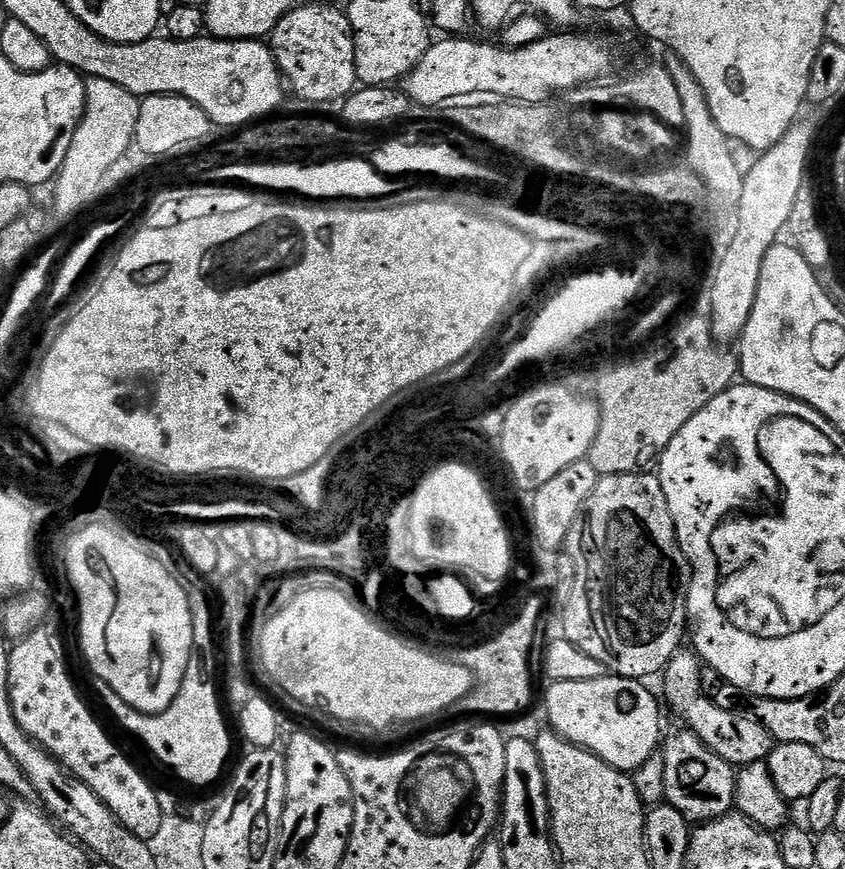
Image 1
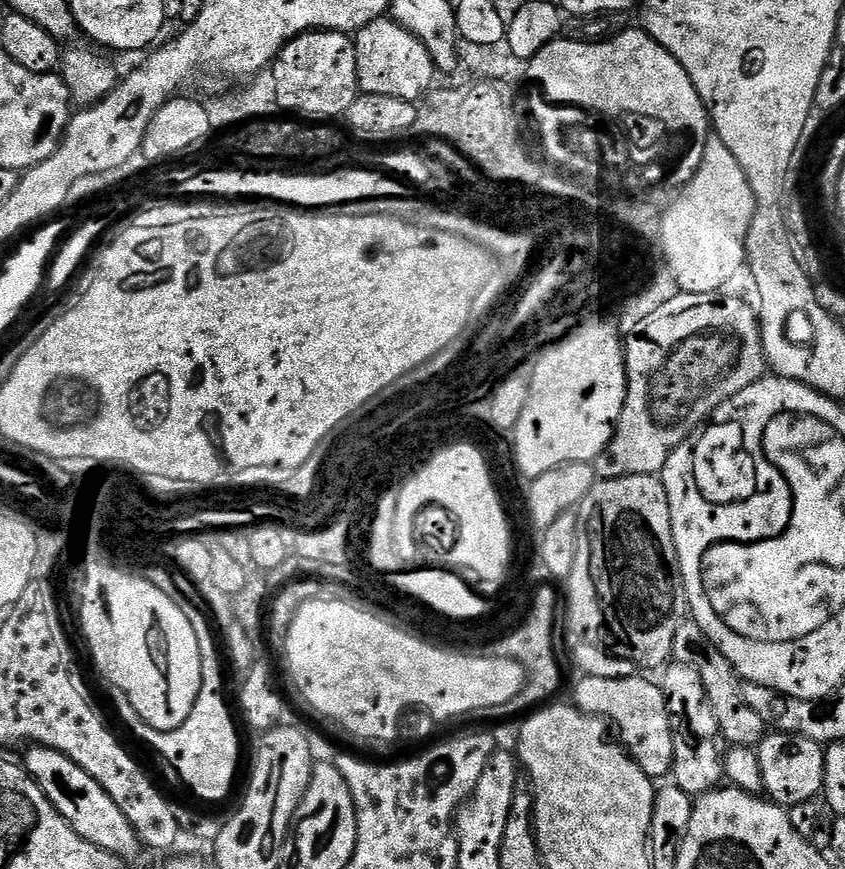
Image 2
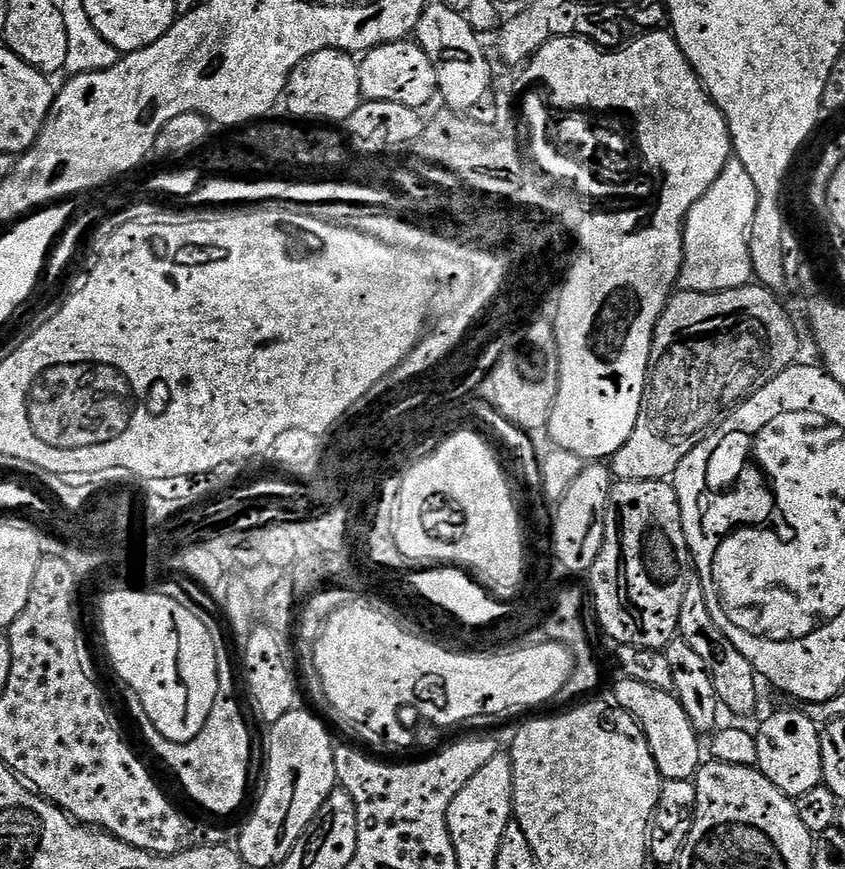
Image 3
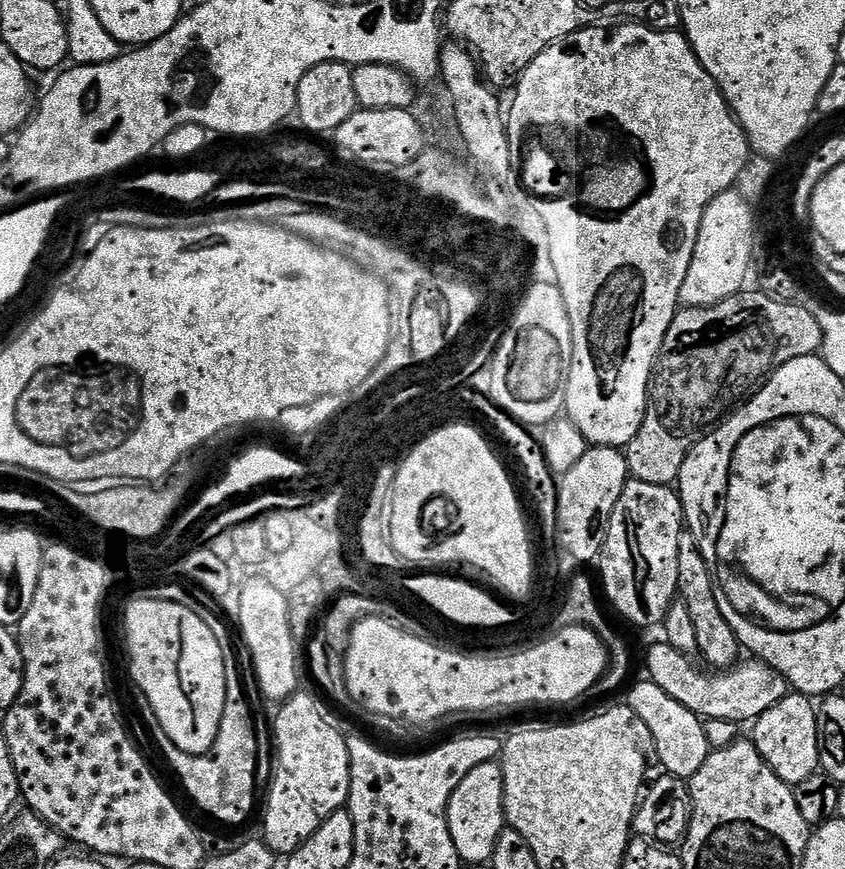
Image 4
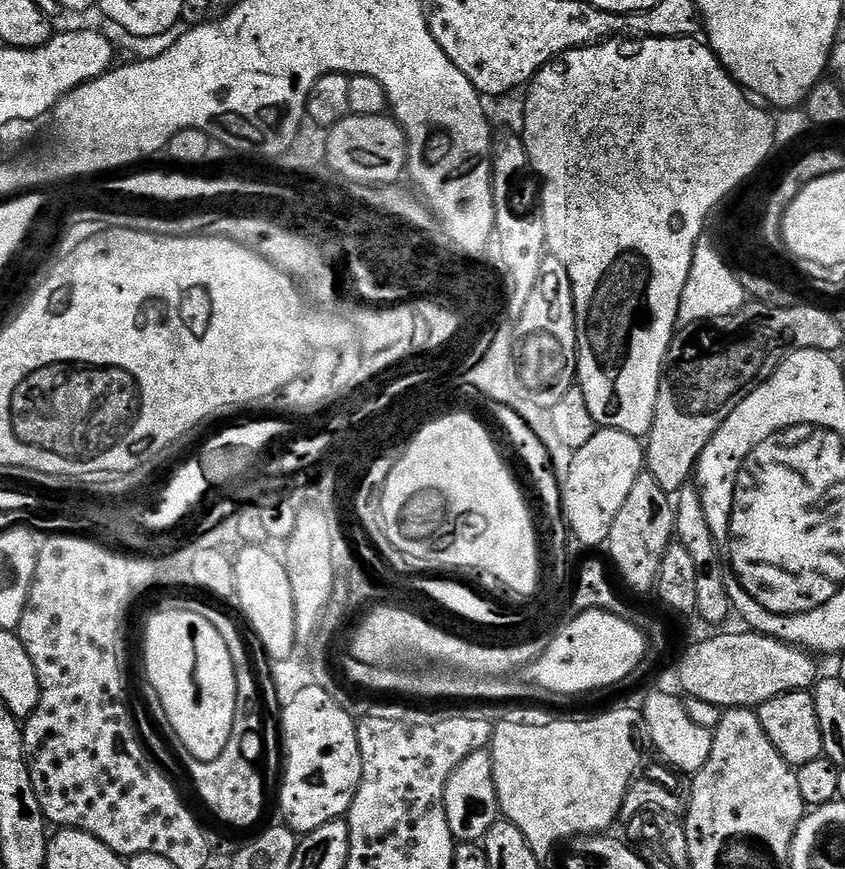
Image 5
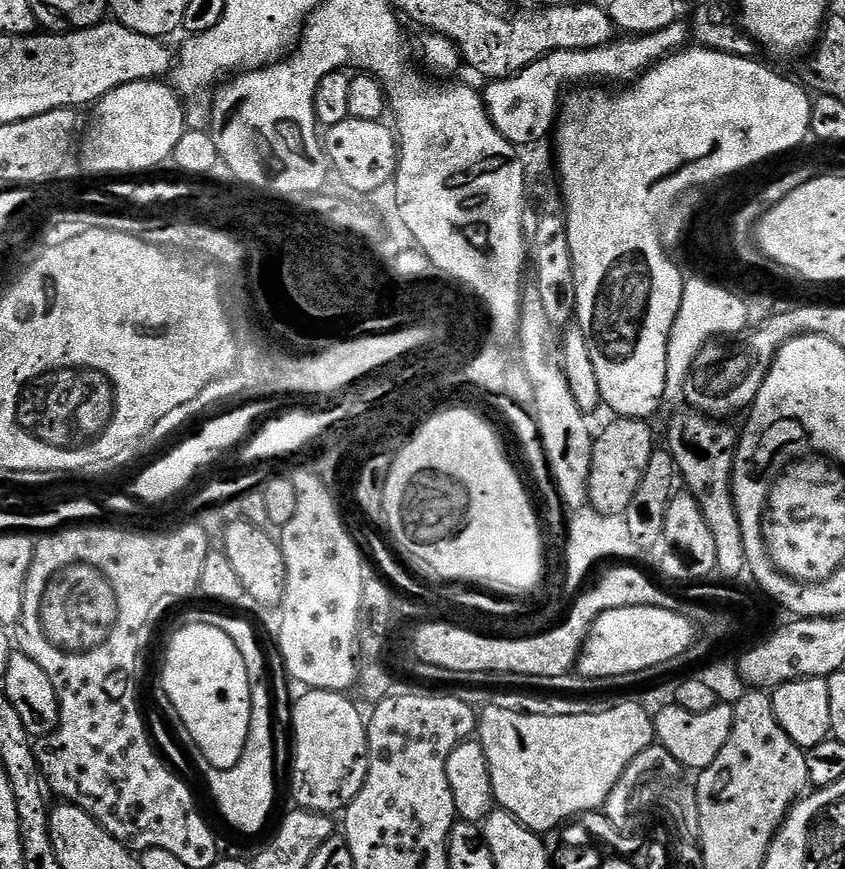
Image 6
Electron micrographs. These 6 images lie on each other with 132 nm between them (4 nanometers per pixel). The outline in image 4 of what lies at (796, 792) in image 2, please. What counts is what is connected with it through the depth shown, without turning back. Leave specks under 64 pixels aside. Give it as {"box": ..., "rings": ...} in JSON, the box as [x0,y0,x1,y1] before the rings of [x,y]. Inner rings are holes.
{"box":[750,694,821,785],"rings":[[[789,694],[770,706],[751,725],[750,739],[762,758],[782,778],[782,782],[796,785],[806,782],[815,772],[821,771],[818,740],[817,705],[807,696]]]}

